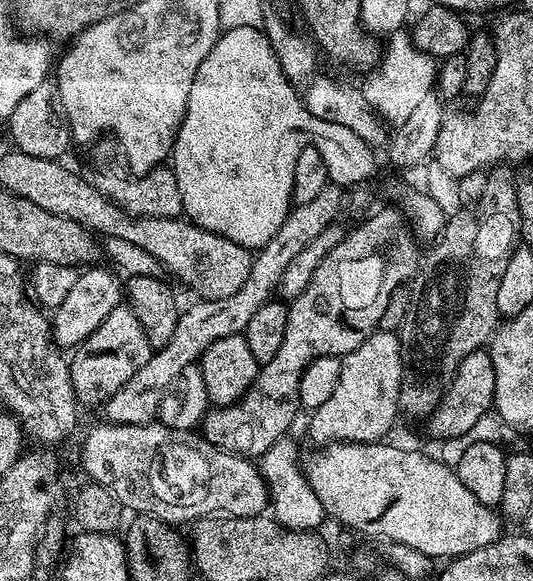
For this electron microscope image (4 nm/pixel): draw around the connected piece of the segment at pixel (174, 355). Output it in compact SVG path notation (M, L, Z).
M328 183L312 202L295 203L286 216L286 221L272 234L272 238L263 248L257 249L252 270L248 274L248 282L223 300L199 299L191 308L183 307L178 313L176 330L172 330L172 338L168 338L168 346L151 351L148 362L112 394L112 398L104 405L105 419L111 424L149 424L159 415L162 399L177 385L178 376L186 366L198 364L204 350L212 346L220 338L243 335L245 327L251 321L252 314L271 299L277 289L284 270L288 270L288 262L296 258L314 238L333 225L342 210L342 191L337 184Z

